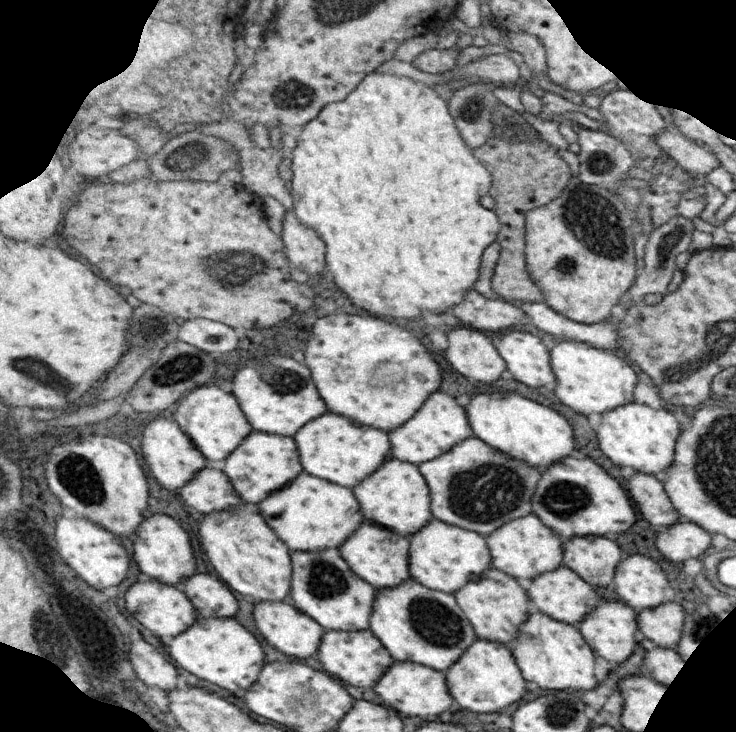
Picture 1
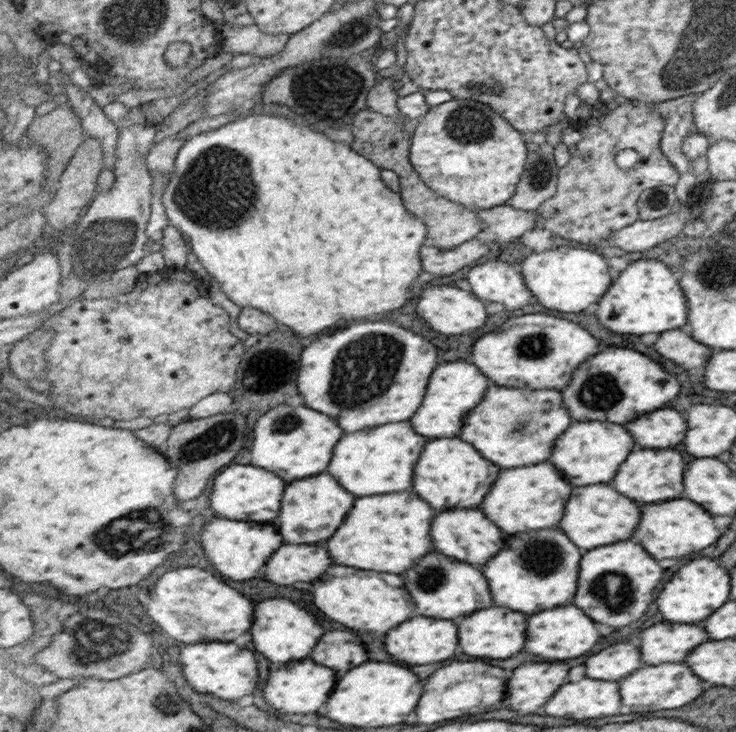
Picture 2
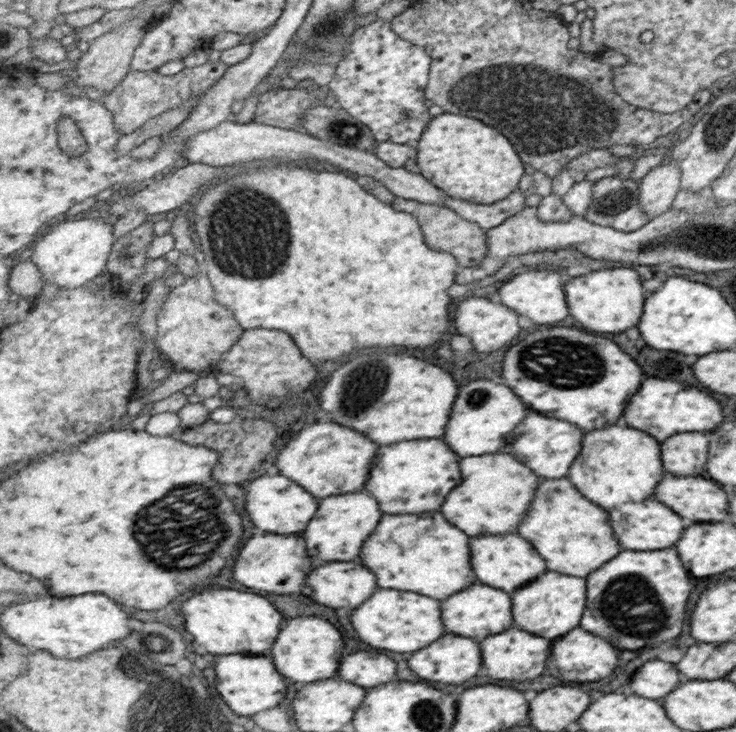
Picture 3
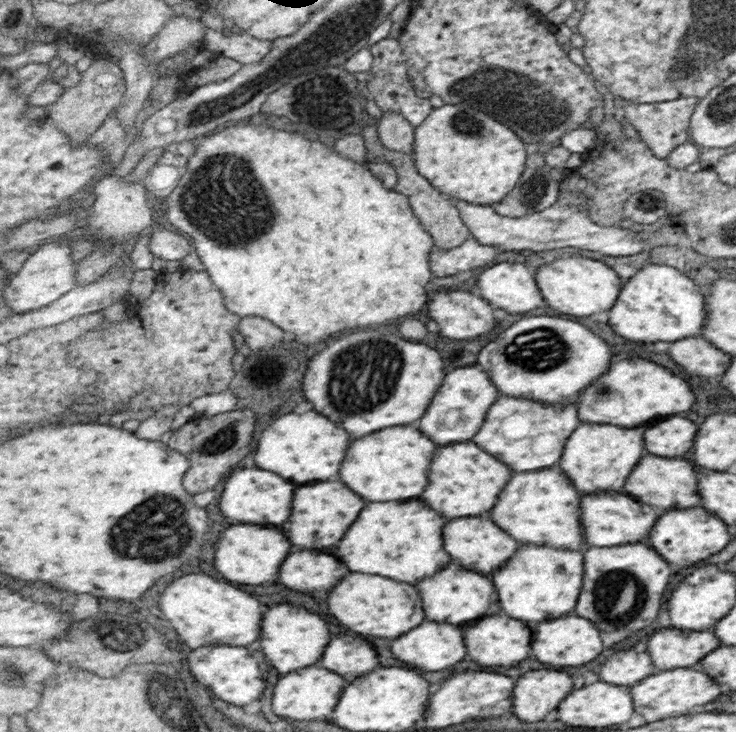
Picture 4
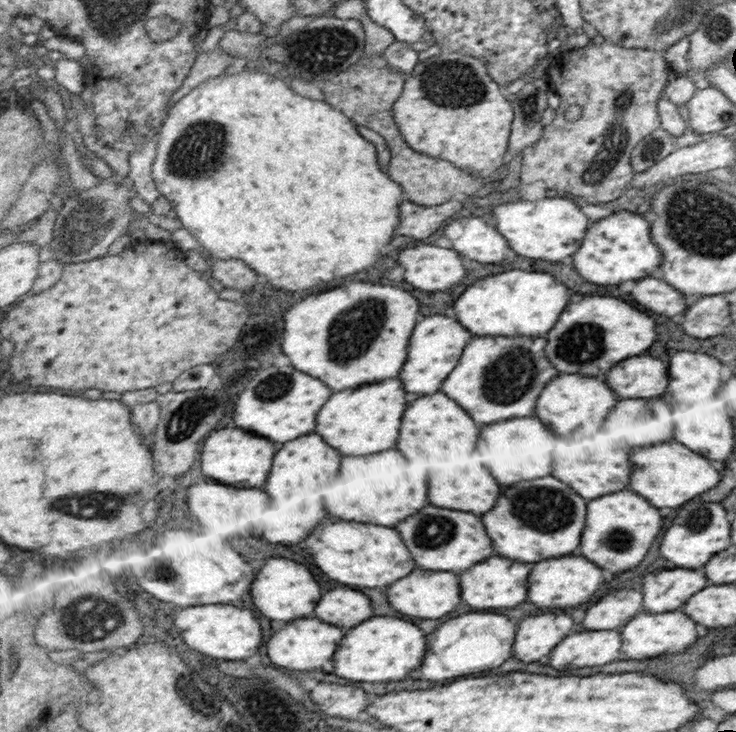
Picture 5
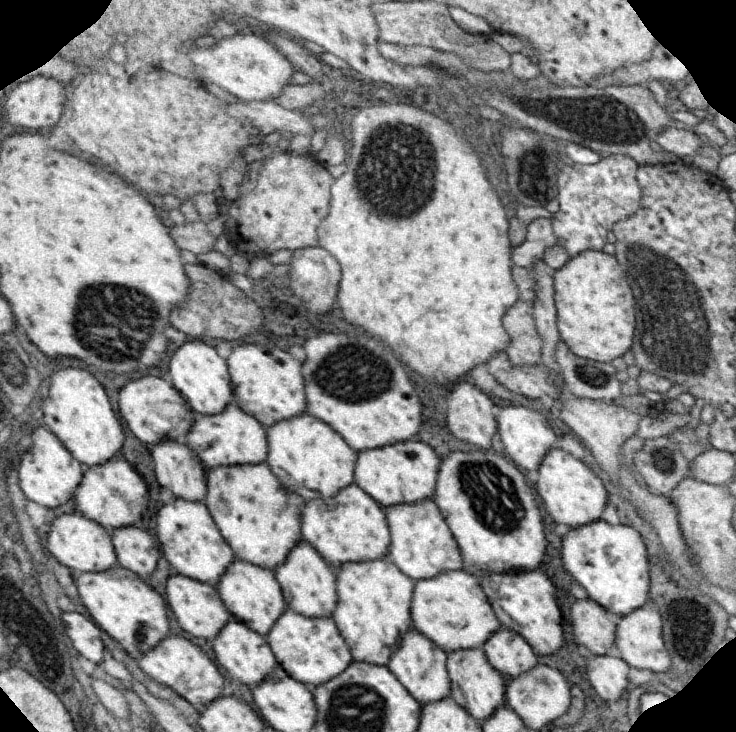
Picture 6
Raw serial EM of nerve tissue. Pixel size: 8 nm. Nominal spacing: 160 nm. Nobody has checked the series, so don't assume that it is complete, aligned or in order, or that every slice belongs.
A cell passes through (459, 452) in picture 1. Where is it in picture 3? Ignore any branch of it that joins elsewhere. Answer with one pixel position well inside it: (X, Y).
(551, 446)

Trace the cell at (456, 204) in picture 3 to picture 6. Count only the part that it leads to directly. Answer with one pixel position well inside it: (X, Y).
(588, 380)

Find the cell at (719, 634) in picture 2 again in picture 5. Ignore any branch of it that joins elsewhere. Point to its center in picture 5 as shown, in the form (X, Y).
(731, 566)

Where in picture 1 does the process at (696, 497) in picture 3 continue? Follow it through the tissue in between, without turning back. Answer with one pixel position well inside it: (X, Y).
(564, 596)

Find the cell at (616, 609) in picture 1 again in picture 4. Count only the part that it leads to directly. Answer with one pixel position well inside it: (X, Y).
(735, 498)

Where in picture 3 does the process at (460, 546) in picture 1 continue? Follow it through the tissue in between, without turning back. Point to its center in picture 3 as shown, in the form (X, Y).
(577, 537)

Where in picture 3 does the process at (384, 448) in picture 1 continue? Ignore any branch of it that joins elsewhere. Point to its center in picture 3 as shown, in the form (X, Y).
(414, 478)

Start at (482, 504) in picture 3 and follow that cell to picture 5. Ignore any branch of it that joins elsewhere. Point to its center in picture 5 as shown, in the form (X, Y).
(438, 429)

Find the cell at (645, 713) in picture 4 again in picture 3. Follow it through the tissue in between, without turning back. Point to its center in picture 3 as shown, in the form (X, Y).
(699, 706)

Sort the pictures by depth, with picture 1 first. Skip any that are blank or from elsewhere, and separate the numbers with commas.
1, 5, 2, 4, 6, 3

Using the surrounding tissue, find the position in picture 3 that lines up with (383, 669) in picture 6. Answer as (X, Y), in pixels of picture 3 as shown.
(608, 551)

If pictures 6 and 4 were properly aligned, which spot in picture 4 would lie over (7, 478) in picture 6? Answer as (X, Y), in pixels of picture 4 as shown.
(219, 713)

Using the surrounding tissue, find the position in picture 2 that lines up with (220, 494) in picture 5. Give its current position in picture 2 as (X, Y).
(223, 525)

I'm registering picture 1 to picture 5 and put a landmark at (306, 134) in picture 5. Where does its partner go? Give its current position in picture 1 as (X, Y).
(443, 187)

